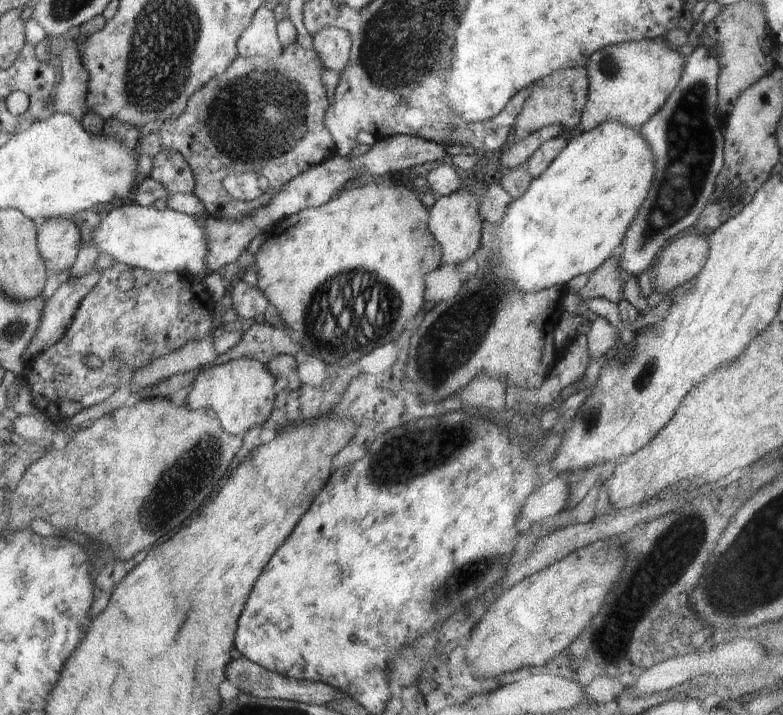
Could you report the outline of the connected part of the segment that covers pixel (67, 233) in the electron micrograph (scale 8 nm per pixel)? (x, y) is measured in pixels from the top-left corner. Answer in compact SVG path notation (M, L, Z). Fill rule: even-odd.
M51 218L42 221L38 227L39 252L43 261L54 264L59 274L70 270L80 250L80 232L72 218Z

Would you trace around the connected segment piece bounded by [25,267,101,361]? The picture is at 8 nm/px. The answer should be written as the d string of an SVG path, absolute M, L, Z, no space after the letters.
M96 267L80 278L68 279L58 286L52 296L44 298L43 320L40 320L39 331L26 351L25 361L32 360L61 340L80 307L80 302L100 279L101 274L96 269L99 268Z

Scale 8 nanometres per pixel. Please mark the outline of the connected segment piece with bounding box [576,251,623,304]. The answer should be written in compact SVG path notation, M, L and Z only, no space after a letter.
M615 252L595 272L592 272L586 286L576 294L582 300L601 297L616 304L620 302L623 299L623 289L619 252Z

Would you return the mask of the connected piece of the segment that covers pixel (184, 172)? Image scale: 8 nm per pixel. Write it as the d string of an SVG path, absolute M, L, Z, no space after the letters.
M161 152L153 158L153 168L150 177L162 184L166 198L172 194L192 194L195 189L192 170L180 152Z

